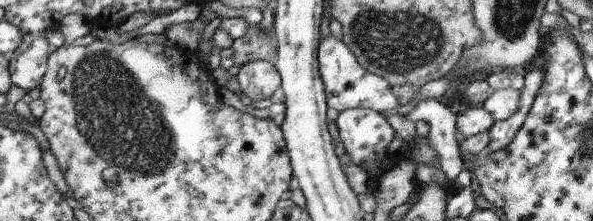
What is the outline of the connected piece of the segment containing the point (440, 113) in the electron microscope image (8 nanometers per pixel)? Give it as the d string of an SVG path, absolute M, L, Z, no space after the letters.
M429 99L419 103L409 114L407 120L422 119L431 127L428 138L430 147L437 153L437 166L445 172L449 180L455 180L464 169L464 161L456 141L456 115L449 104Z

